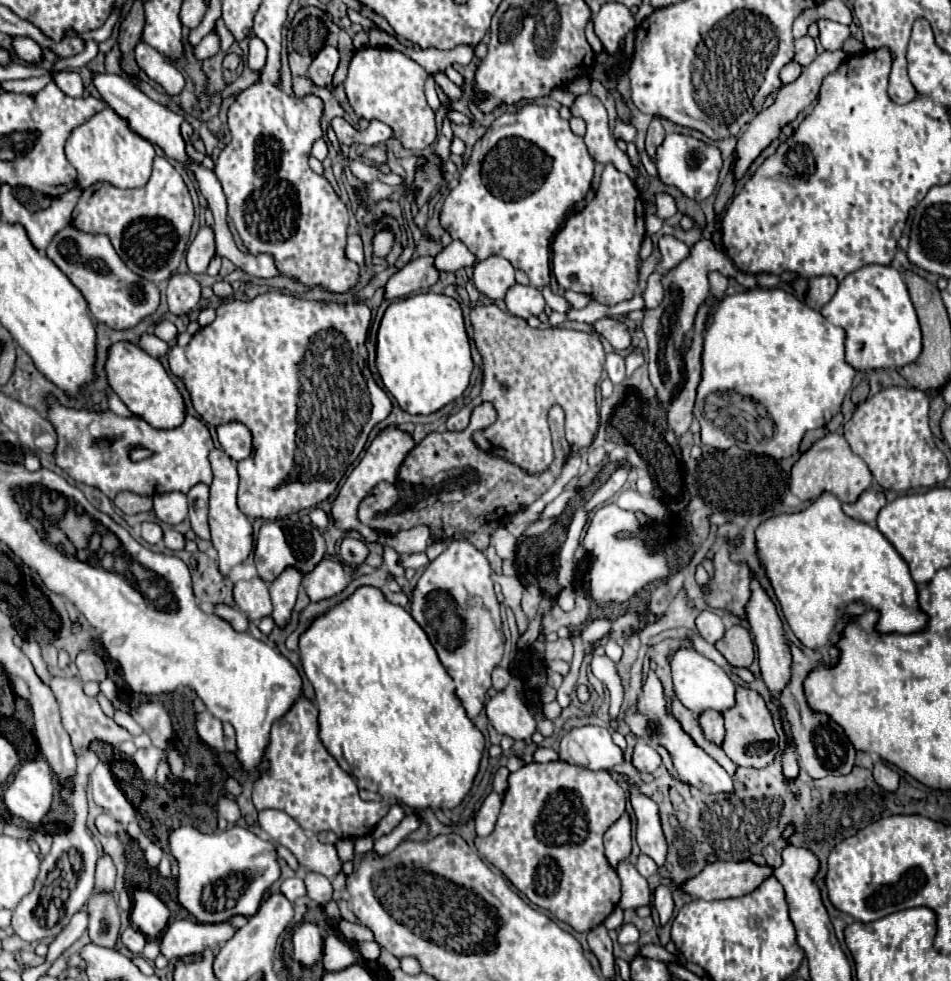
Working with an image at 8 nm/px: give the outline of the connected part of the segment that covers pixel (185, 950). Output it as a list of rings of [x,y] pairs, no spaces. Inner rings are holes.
[[[177,920],[169,924],[163,932],[161,938],[161,954],[167,960],[189,956],[189,954],[199,954],[201,950],[207,950],[209,946],[217,948],[223,946],[237,928],[229,922],[223,924],[199,924],[191,920]]]

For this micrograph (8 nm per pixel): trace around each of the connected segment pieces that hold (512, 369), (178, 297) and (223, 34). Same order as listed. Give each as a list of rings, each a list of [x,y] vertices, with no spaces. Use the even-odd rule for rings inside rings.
[[[495,304],[491,306],[475,306],[471,310],[471,324],[473,324],[473,340],[475,346],[483,358],[483,376],[481,376],[481,394],[471,400],[465,408],[461,408],[457,414],[447,418],[447,430],[461,432],[469,424],[469,416],[475,406],[489,400],[493,402],[497,410],[497,422],[489,428],[475,432],[473,440],[481,450],[487,450],[495,456],[501,456],[529,474],[543,472],[553,462],[553,446],[551,446],[551,432],[547,426],[547,414],[549,410],[559,404],[565,412],[565,428],[567,428],[567,442],[571,448],[587,448],[591,446],[597,426],[599,426],[599,414],[595,406],[595,392],[597,382],[603,372],[605,364],[605,350],[597,336],[581,330],[567,330],[567,328],[531,328],[523,318],[517,318],[513,314],[507,314],[499,310]]]
[[[173,274],[167,286],[167,300],[173,314],[189,314],[201,300],[201,286],[191,274]]]
[[[217,20],[217,28],[215,28],[215,32],[217,32],[217,36],[219,36],[219,52],[229,52],[231,44],[233,44],[235,40],[233,40],[231,32],[223,26],[221,20]]]

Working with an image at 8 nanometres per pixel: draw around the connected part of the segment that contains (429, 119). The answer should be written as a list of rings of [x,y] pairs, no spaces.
[[[361,48],[355,52],[349,74],[343,82],[345,94],[353,112],[365,120],[379,120],[391,126],[393,138],[397,138],[403,148],[421,150],[435,140],[435,114],[425,98],[425,82],[429,74],[415,60],[399,50],[387,48]]]

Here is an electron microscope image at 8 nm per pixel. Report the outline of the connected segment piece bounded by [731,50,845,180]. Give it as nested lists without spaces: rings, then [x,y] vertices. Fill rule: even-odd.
[[[841,50],[829,52],[829,54],[827,54],[827,52],[819,54],[807,68],[803,68],[801,76],[799,76],[795,82],[783,86],[783,88],[777,92],[777,98],[773,100],[773,104],[771,104],[767,110],[759,112],[759,114],[747,124],[747,130],[741,132],[739,138],[737,138],[735,162],[733,162],[733,170],[731,170],[731,174],[733,174],[735,180],[739,180],[739,178],[747,172],[747,168],[753,164],[753,160],[755,160],[775,138],[779,138],[781,128],[783,128],[785,124],[789,124],[791,120],[795,120],[797,114],[799,114],[803,108],[807,108],[807,106],[817,98],[819,86],[821,86],[821,82],[823,82],[823,76],[825,76],[827,72],[833,72],[833,70],[843,62],[843,58],[845,58],[845,52],[841,52]]]

